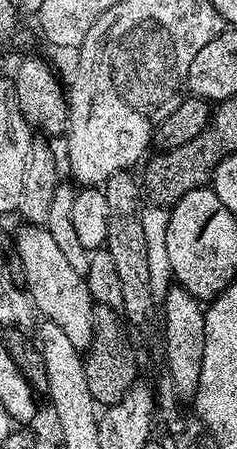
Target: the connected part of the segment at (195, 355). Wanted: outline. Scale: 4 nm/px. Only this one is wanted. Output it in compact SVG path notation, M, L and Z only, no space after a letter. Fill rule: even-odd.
M172 284L161 303L161 329L165 331L165 357L167 377L172 381L179 399L192 400L200 392L203 352L206 345L206 319L204 306L200 300L187 293L180 284Z

